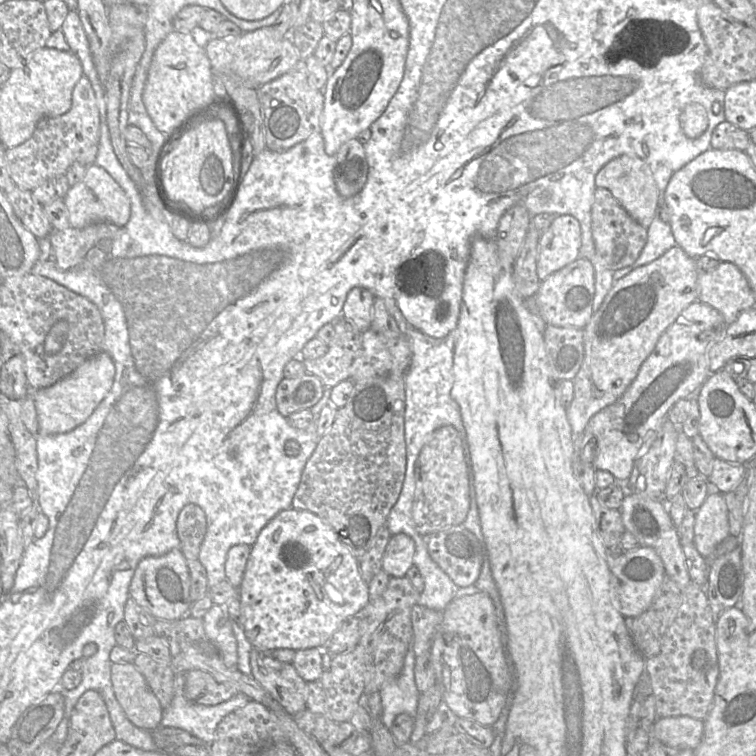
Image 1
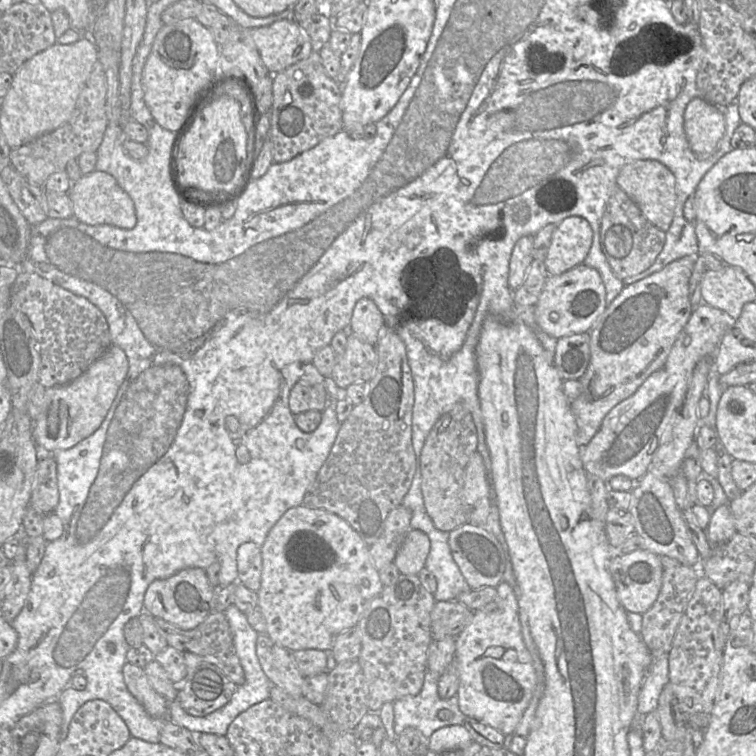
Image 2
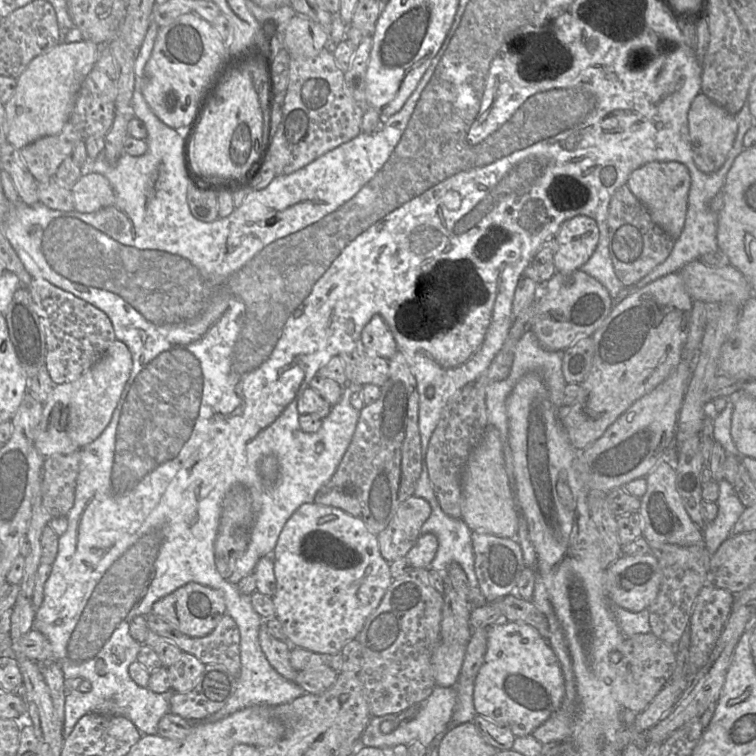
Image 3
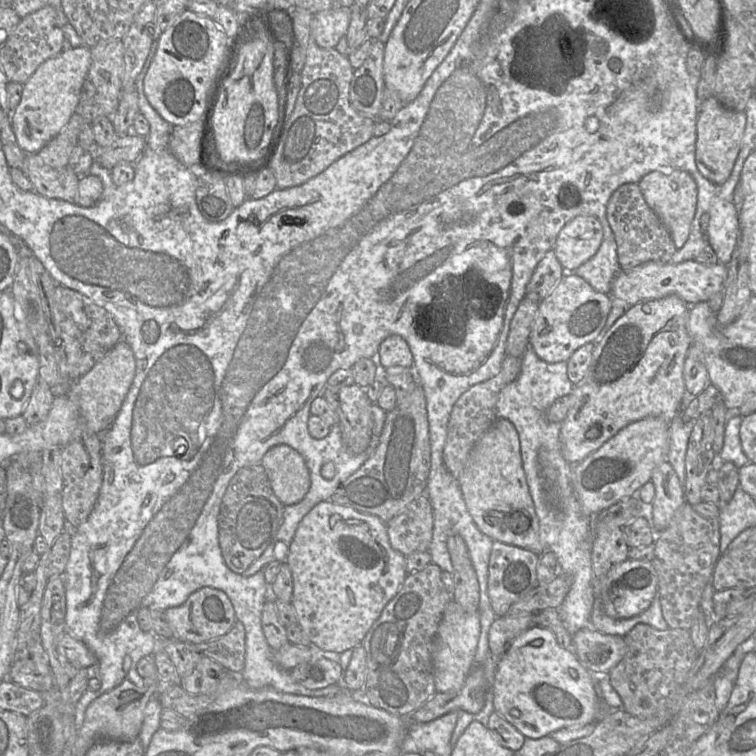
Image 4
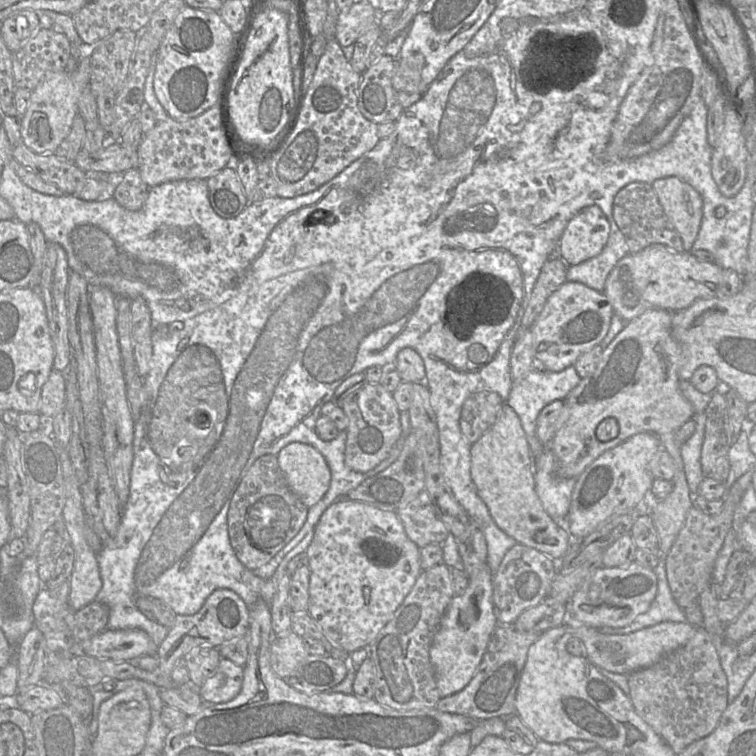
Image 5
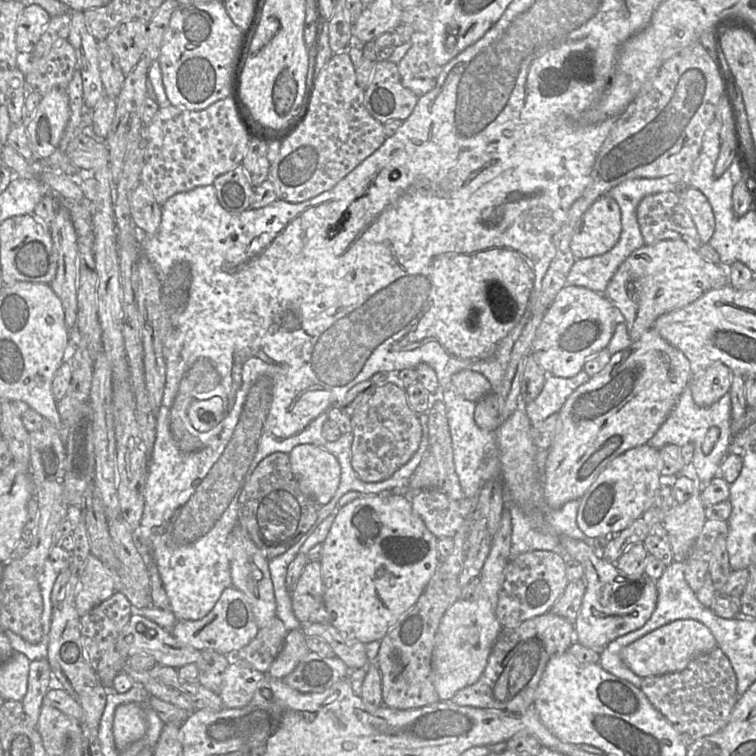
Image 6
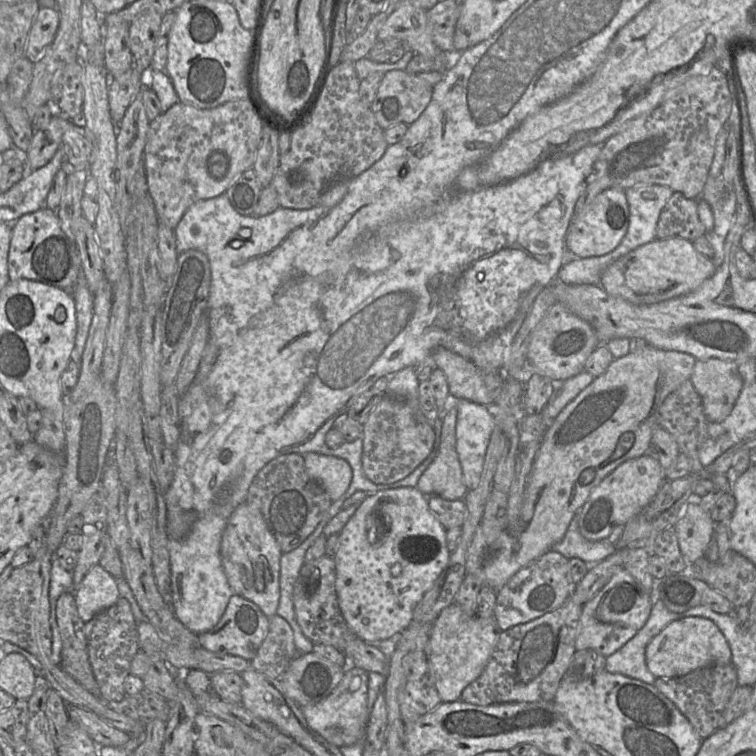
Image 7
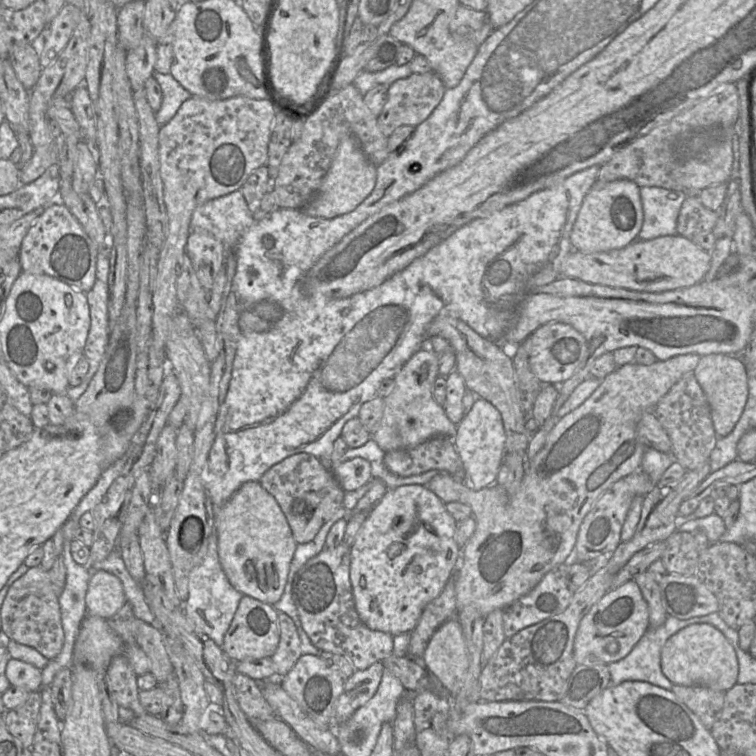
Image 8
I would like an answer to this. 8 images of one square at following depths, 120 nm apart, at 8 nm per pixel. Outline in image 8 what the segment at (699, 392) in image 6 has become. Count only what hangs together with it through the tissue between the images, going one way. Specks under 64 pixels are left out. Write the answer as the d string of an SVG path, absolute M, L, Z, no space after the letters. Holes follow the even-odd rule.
M714 353L700 357L692 373L707 398L717 438L728 435L739 420L748 397L745 365L737 355Z

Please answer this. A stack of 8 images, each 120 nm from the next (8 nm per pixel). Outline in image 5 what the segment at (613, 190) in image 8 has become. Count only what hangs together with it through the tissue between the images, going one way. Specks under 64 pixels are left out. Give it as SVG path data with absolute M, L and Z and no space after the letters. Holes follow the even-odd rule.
M596 205L584 208L567 224L558 243L557 256L568 265L577 265L599 255L607 244L610 224L603 211Z

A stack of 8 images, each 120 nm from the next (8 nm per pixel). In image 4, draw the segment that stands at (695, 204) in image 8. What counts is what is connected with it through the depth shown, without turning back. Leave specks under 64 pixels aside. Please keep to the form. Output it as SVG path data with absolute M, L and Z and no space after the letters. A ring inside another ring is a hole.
M626 183L613 192L607 204L607 218L615 236L620 270L646 262L668 263L677 251L668 229L648 206L637 183Z

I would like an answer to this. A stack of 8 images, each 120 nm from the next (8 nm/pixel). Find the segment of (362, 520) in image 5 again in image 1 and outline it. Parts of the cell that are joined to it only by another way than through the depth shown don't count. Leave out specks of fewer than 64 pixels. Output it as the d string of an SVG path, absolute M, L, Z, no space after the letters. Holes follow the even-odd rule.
M295 508L280 511L260 531L251 546L238 596L238 622L254 649L272 651L283 648L298 651L316 648L322 654L324 670L330 667L328 656L334 656L327 648L333 633L345 619L355 616L371 600L368 584L359 571L359 561L339 539L335 530L317 515Z

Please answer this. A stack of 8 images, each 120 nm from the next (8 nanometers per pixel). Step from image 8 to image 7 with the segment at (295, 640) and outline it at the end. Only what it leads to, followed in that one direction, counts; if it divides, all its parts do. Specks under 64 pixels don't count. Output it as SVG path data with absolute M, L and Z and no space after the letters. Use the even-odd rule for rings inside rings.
M276 613L270 617L267 636L256 656L250 660L251 668L279 679L297 653L292 627Z

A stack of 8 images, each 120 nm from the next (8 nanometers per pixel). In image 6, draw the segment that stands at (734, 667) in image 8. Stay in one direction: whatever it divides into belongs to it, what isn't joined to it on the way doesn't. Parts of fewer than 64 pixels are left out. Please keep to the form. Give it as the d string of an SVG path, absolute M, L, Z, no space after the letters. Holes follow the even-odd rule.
M677 619L625 646L620 656L629 669L644 678L684 670L695 657L715 647L717 642L703 623L694 619Z

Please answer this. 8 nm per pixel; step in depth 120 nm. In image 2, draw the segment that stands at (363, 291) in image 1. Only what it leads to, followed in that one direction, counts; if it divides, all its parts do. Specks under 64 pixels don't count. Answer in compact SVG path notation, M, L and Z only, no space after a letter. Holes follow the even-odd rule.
M361 298L353 309L348 331L375 346L384 325L383 315L374 301L370 298Z

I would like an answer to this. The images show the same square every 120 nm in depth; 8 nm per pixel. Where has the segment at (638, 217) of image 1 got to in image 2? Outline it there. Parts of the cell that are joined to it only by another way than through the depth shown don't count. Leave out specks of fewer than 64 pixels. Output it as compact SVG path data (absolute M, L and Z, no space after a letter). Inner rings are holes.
M638 160L621 168L616 184L638 205L646 219L666 232L674 218L677 205L676 180L673 173L655 160Z

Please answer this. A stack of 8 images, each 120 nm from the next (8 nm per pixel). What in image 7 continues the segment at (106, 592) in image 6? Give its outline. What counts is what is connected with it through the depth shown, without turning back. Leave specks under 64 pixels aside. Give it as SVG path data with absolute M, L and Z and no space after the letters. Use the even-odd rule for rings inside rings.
M100 563L90 569L74 595L79 616L85 623L120 598L116 579Z

